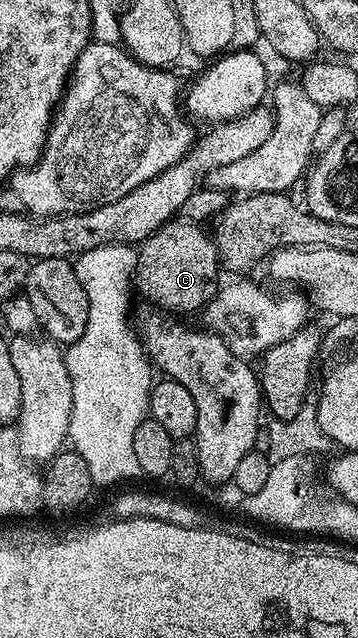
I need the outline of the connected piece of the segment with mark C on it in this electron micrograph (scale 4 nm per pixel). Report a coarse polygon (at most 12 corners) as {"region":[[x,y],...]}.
{"region":[[200,223],[137,248],[135,292],[165,314],[204,309],[219,257]]}

